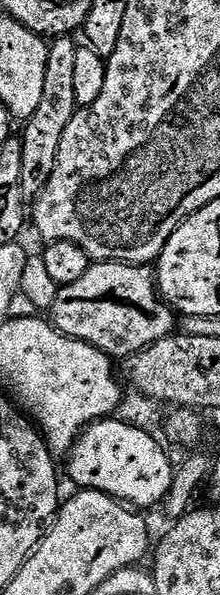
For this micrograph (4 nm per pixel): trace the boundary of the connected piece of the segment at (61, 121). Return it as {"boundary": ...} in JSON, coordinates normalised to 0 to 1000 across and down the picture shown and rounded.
{"boundary":[[[318,59],[264,62],[218,79],[214,116],[205,118],[205,153],[186,156],[186,171],[168,185],[114,205],[123,215],[95,222],[105,257],[95,259],[95,304],[109,331],[155,333],[214,311],[214,301],[241,292],[241,279],[259,269],[259,252],[277,239],[277,225],[295,225],[295,212],[341,197],[350,176],[332,158],[332,97],[350,79]]]}

